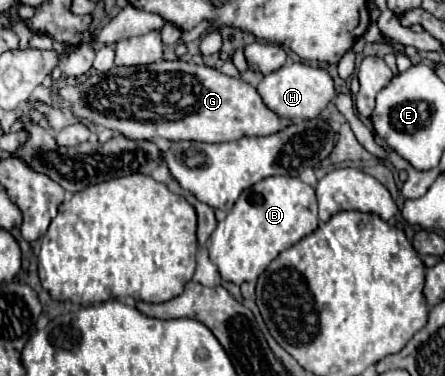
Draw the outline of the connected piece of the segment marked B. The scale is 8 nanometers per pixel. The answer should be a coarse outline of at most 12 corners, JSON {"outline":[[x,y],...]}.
{"outline":[[295,176],[243,190],[209,238],[223,280],[257,282],[319,224]]}

